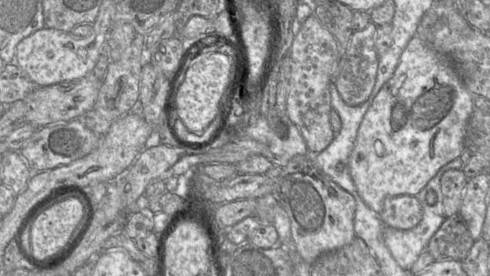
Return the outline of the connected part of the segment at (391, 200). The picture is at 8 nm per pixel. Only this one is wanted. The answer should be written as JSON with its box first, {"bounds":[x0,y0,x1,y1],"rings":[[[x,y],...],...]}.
{"bounds":[378,196,423,230],"rings":[[[388,196],[385,198],[383,209],[378,215],[384,226],[410,230],[422,220],[423,209],[415,196]]]}

